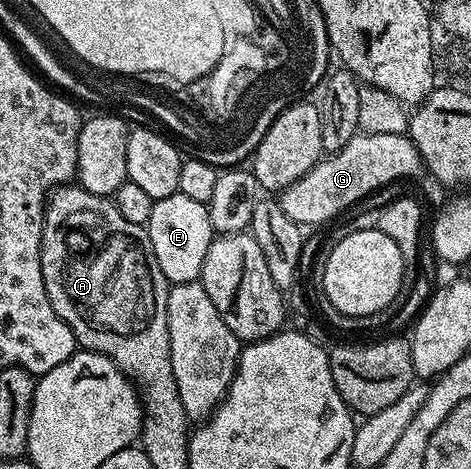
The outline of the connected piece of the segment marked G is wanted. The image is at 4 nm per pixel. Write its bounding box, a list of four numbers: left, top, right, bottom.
[279,133,422,225]

